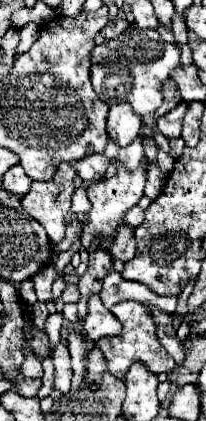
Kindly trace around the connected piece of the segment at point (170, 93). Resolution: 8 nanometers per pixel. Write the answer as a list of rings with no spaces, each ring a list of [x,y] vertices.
[[[168,82],[168,84],[164,86],[164,102],[162,102],[162,106],[156,110],[156,116],[162,116],[162,114],[170,112],[178,102],[180,102],[180,92],[178,92],[178,88],[176,88],[172,82]]]

